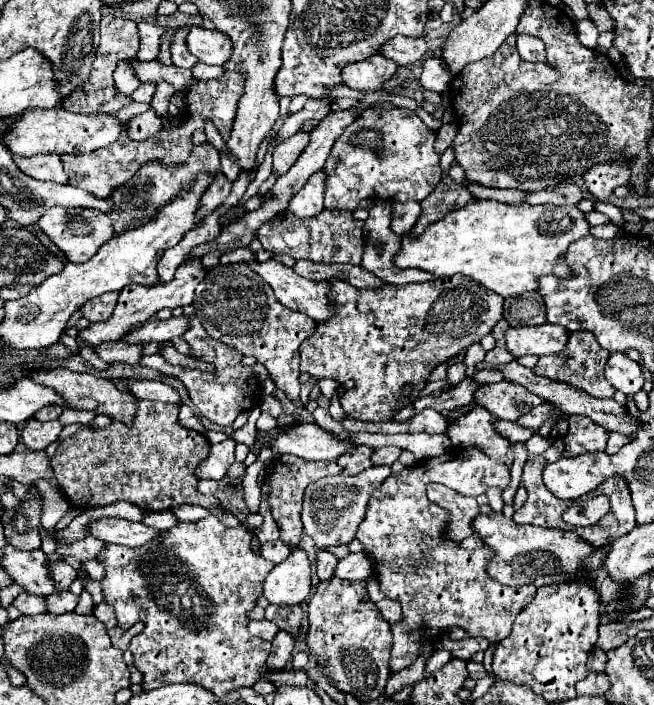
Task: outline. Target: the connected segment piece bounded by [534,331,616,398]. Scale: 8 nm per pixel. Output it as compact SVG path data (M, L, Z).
M576 331L576 334L570 334L568 346L560 354L556 354L556 356L540 356L534 372L538 376L552 378L552 380L576 386L578 390L584 390L586 394L590 394L594 398L612 398L616 390L604 378L604 366L608 362L608 356L610 356L610 352L604 350L596 342L592 332Z

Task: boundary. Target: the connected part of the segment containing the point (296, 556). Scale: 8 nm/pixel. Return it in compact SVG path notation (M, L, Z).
M296 548L284 562L276 564L264 580L264 598L270 604L294 606L310 594L310 562L304 550Z

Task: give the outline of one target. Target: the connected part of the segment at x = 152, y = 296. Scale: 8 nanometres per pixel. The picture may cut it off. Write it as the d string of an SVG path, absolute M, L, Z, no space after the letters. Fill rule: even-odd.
M192 260L188 264L178 266L174 278L170 282L166 282L166 284L154 284L154 286L132 284L132 286L126 286L120 292L120 298L118 298L118 304L114 308L114 314L108 320L104 320L104 322L96 322L96 324L90 324L86 330L80 330L78 336L90 348L100 346L102 342L120 340L136 324L144 324L146 320L150 320L158 310L162 310L162 308L178 308L178 306L192 304L192 300L194 300L194 288L196 288L196 284L200 284L204 280L204 276L206 276L206 270L202 268L200 260Z

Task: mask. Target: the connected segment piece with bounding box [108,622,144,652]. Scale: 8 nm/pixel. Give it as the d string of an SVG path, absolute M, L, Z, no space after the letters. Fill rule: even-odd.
M137 622L134 626L132 626L132 628L126 630L126 632L124 632L124 630L120 630L120 628L116 626L116 628L108 630L108 636L110 636L112 644L124 652L124 650L128 650L128 646L130 646L130 640L139 634L143 628L144 624L142 624L142 622Z

